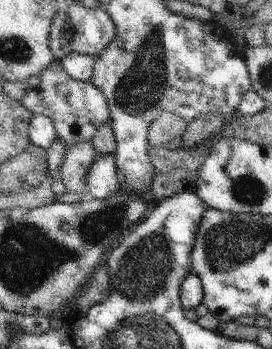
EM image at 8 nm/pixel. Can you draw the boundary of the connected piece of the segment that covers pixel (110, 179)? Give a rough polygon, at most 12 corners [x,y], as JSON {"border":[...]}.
{"border":[[98,155],[86,194],[106,199],[120,190],[115,155]]}

